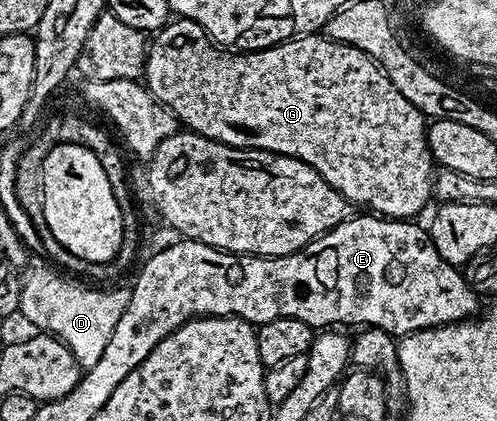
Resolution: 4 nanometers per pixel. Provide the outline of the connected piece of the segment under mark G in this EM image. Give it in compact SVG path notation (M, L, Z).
M182 17L168 22L167 26L154 36L154 39L147 53L145 86L156 101L175 114L176 120L186 130L216 139L218 143L227 143L231 147L255 147L258 151L272 151L278 155L288 155L305 161L325 182L333 185L333 189L337 189L337 193L344 195L356 208L366 209L380 217L411 221L416 218L415 214L427 202L432 202L433 170L431 171L431 167L433 168L433 160L427 144L428 120L412 103L405 101L401 93L397 93L393 81L389 81L389 77L379 68L379 64L374 63L361 49L351 47L348 43L338 43L328 39L326 34L314 33L290 38L286 42L277 43L273 47L260 51L232 53L230 50L216 46L201 24Z

